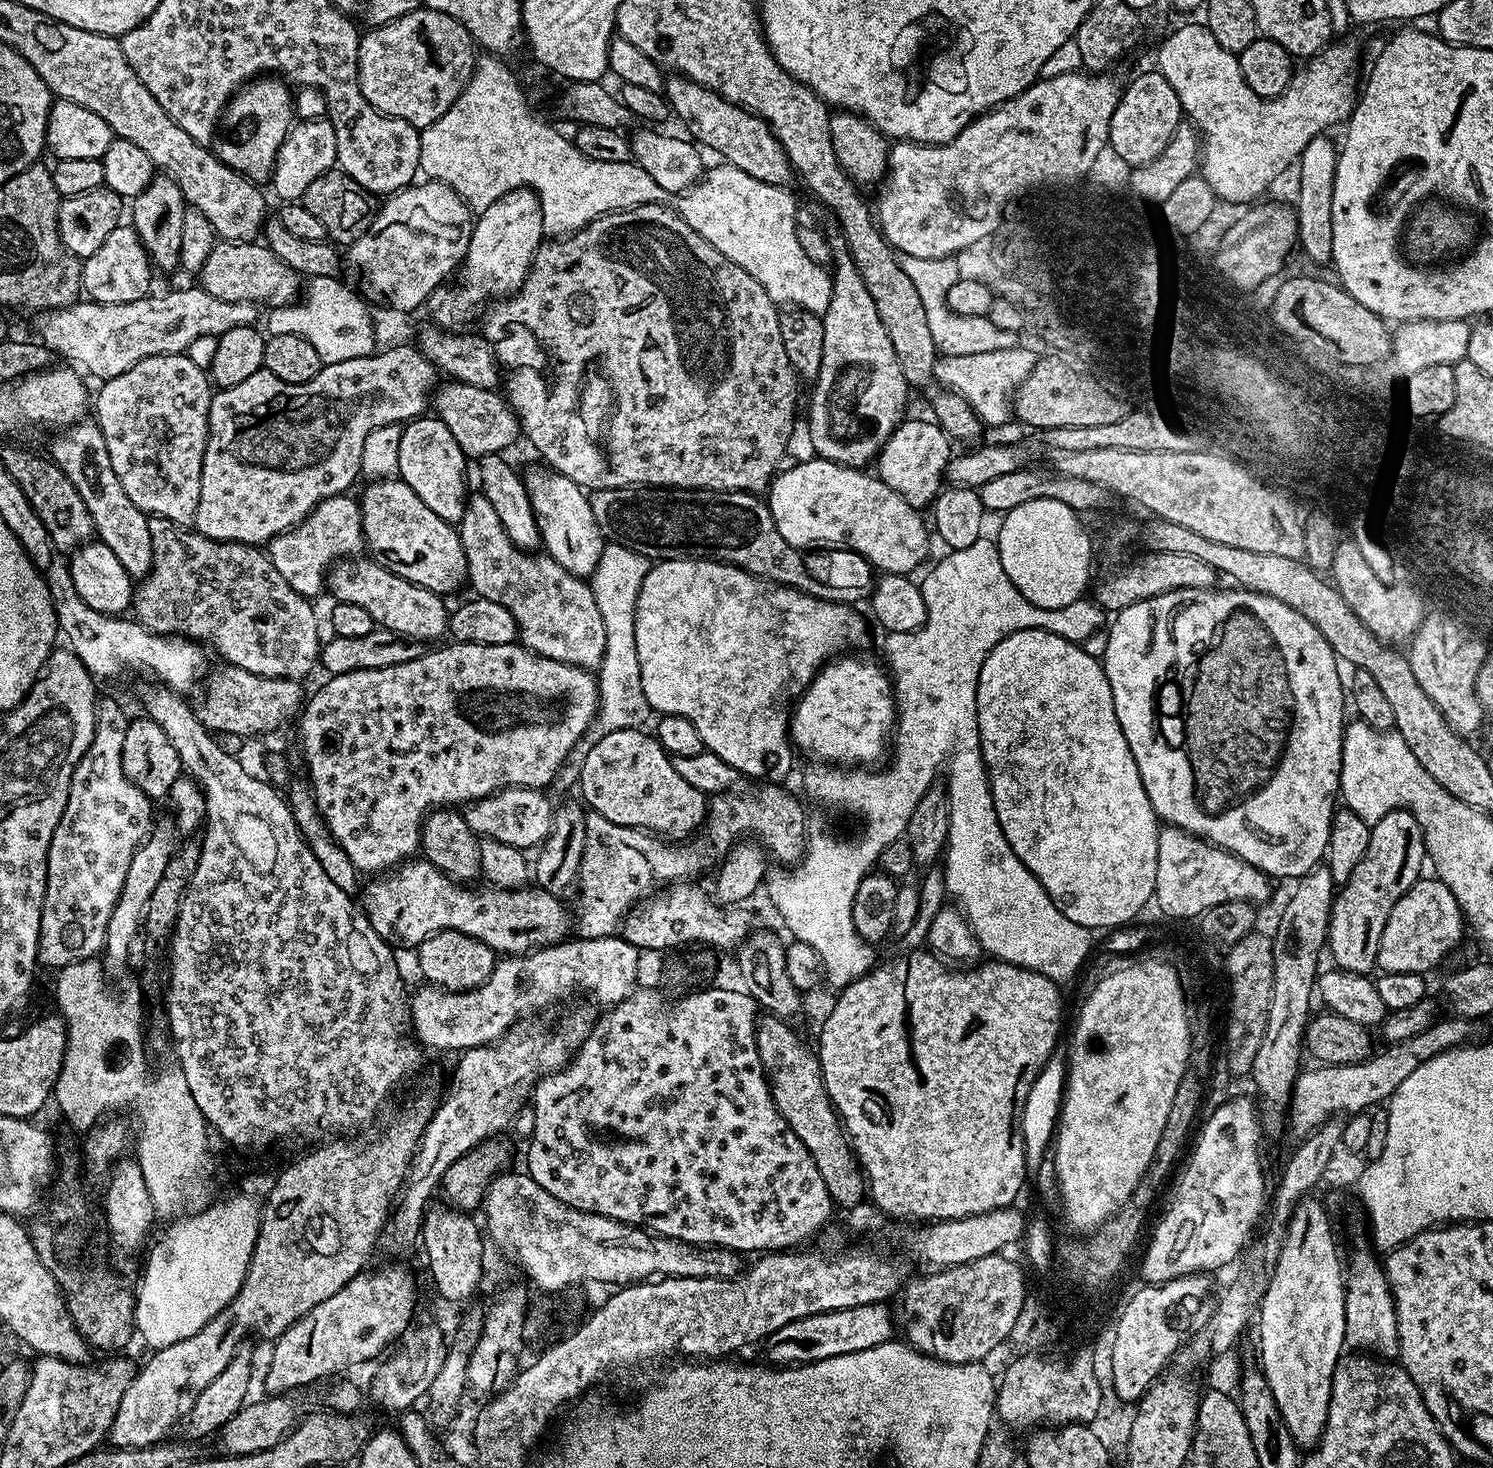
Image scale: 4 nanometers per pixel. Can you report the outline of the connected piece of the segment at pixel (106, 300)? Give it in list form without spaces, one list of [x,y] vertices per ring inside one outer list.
[[[121,226],[110,230],[106,242],[94,250],[82,264],[80,283],[82,292],[89,301],[97,304],[121,304],[134,302],[149,295],[148,279],[154,273],[153,265],[148,259],[148,253],[140,244],[138,234],[130,226]]]

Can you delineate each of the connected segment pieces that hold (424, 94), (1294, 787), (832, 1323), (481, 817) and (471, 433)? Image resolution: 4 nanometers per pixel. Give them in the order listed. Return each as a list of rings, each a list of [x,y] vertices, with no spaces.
[[[421,7],[389,24],[369,27],[360,38],[358,74],[362,94],[387,116],[402,118],[415,128],[429,128],[462,94],[476,69],[478,55],[468,29],[450,14]]]
[[[1228,586],[1218,592],[1215,587],[1206,589],[1176,589],[1173,592],[1163,593],[1161,596],[1146,598],[1145,601],[1134,602],[1134,606],[1126,606],[1120,612],[1115,613],[1116,620],[1107,629],[1108,641],[1104,644],[1104,656],[1102,663],[1104,673],[1110,682],[1110,690],[1114,698],[1114,710],[1118,722],[1122,726],[1122,734],[1126,734],[1126,742],[1134,754],[1134,762],[1138,762],[1138,774],[1142,778],[1142,786],[1150,798],[1150,806],[1156,812],[1157,817],[1165,825],[1173,828],[1181,828],[1183,832],[1188,832],[1192,836],[1199,836],[1202,840],[1207,840],[1209,844],[1217,844],[1219,848],[1225,848],[1227,852],[1233,852],[1238,858],[1242,858],[1248,864],[1255,866],[1259,872],[1263,872],[1269,878],[1275,876],[1292,876],[1299,878],[1305,876],[1308,871],[1317,867],[1325,859],[1328,851],[1328,839],[1330,838],[1330,826],[1332,825],[1332,814],[1338,804],[1338,793],[1340,790],[1340,751],[1344,745],[1344,698],[1346,702],[1346,684],[1340,681],[1340,668],[1336,652],[1326,642],[1319,630],[1311,624],[1298,610],[1294,610],[1286,602],[1278,602],[1278,598],[1272,598],[1261,592],[1252,592],[1249,588],[1239,586]]]
[[[881,1302],[878,1304],[859,1304],[853,1308],[847,1308],[846,1310],[834,1310],[833,1312],[823,1312],[822,1314],[810,1314],[806,1318],[798,1318],[794,1322],[790,1322],[786,1326],[782,1326],[782,1330],[778,1330],[774,1334],[770,1334],[768,1339],[763,1341],[762,1349],[764,1348],[764,1356],[769,1365],[779,1366],[782,1368],[790,1368],[793,1366],[799,1366],[802,1364],[813,1364],[819,1360],[825,1360],[826,1358],[838,1358],[842,1354],[854,1354],[855,1352],[865,1352],[871,1348],[880,1348],[881,1346],[889,1343],[893,1339],[892,1336],[892,1316],[894,1320],[894,1312],[888,1309],[889,1305],[887,1303]]]
[[[502,788],[490,796],[483,796],[464,812],[464,817],[477,837],[506,842],[521,850],[535,849],[544,843],[552,829],[554,804],[538,788]]]
[[[449,379],[447,383],[441,383],[435,389],[434,412],[444,423],[446,430],[454,434],[454,442],[458,442],[465,457],[494,456],[503,453],[503,448],[510,447],[516,439],[521,439],[522,429],[516,411],[508,405],[507,399],[499,391],[470,386],[454,379]]]

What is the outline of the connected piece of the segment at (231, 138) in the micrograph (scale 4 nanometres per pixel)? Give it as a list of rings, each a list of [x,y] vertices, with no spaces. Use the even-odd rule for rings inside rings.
[[[268,74],[253,78],[228,99],[227,109],[222,116],[223,131],[225,128],[228,133],[215,141],[214,151],[221,162],[231,166],[241,176],[247,176],[253,182],[267,181],[272,175],[279,148],[293,128],[297,116],[293,89],[283,79]]]

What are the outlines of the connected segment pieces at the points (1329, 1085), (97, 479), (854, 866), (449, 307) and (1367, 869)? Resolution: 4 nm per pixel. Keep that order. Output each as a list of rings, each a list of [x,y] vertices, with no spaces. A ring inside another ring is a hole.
[[[1451,1018],[1452,1020],[1437,1019],[1436,1023],[1429,1027],[1428,1030],[1418,1034],[1417,1037],[1406,1038],[1400,1043],[1389,1043],[1385,1052],[1377,1051],[1367,1060],[1358,1062],[1357,1064],[1330,1064],[1327,1066],[1312,1066],[1309,1070],[1301,1071],[1296,1078],[1296,1085],[1292,1087],[1292,1098],[1290,1101],[1290,1128],[1301,1134],[1311,1133],[1320,1127],[1321,1124],[1327,1122],[1335,1112],[1347,1114],[1360,1114],[1365,1110],[1371,1109],[1373,1106],[1380,1106],[1385,1103],[1391,1096],[1396,1093],[1398,1086],[1402,1082],[1406,1082],[1406,1078],[1410,1078],[1410,1074],[1414,1074],[1414,1070],[1418,1070],[1418,1066],[1422,1066],[1422,1062],[1426,1062],[1430,1058],[1434,1058],[1443,1052],[1449,1052],[1451,1048],[1462,1048],[1465,1044],[1473,1039],[1472,1036],[1476,1032],[1477,1021],[1472,1018]]]
[[[94,422],[84,423],[70,424],[53,435],[56,437],[52,440],[50,458],[59,466],[62,474],[74,482],[78,494],[82,494],[82,502],[86,502],[86,510],[90,510],[99,543],[110,546],[133,579],[143,579],[153,562],[149,517],[138,510],[130,498],[126,498],[126,490],[122,490],[122,482],[118,482],[118,474],[114,474],[114,466],[110,466],[110,454],[106,450],[106,438],[102,438],[102,430]]]
[[[983,536],[978,542],[973,545],[966,546],[966,550],[958,550],[957,552],[949,551],[948,557],[945,560],[940,560],[928,573],[925,574],[924,580],[919,581],[920,589],[922,590],[922,598],[926,598],[926,622],[918,630],[913,632],[890,632],[883,638],[884,652],[888,655],[888,664],[886,663],[887,671],[890,673],[892,681],[892,690],[896,698],[897,718],[894,725],[894,743],[890,748],[890,760],[892,756],[892,765],[889,768],[884,768],[880,773],[872,772],[876,770],[865,770],[860,766],[833,766],[823,762],[813,763],[812,769],[804,776],[804,788],[817,800],[820,804],[829,804],[832,808],[841,808],[844,812],[853,812],[858,819],[864,823],[864,829],[857,834],[853,840],[835,840],[832,836],[816,836],[816,834],[809,835],[808,843],[804,845],[804,858],[799,864],[795,865],[794,870],[789,876],[776,876],[772,880],[772,904],[776,907],[778,915],[784,919],[784,924],[793,933],[791,934],[795,939],[806,942],[806,946],[814,946],[814,950],[818,950],[818,958],[822,965],[823,975],[826,977],[826,984],[829,984],[833,990],[839,990],[846,987],[847,984],[853,984],[859,976],[864,976],[866,973],[871,972],[874,965],[877,963],[876,951],[873,945],[869,944],[858,934],[858,930],[854,930],[854,914],[852,907],[854,906],[854,894],[858,894],[858,882],[862,882],[862,878],[867,876],[869,872],[873,871],[874,865],[877,863],[879,855],[886,846],[890,846],[893,840],[899,840],[905,835],[907,830],[907,823],[910,822],[910,816],[914,811],[914,806],[919,802],[925,794],[928,787],[930,787],[937,779],[936,771],[944,764],[944,759],[948,756],[948,768],[952,771],[952,781],[947,781],[948,801],[951,804],[951,828],[948,834],[946,845],[946,860],[950,865],[950,892],[951,895],[960,896],[958,901],[959,907],[962,909],[965,916],[971,924],[974,934],[978,938],[981,949],[985,953],[988,952],[989,957],[995,958],[997,961],[1006,964],[1017,964],[1019,968],[1028,968],[1031,972],[1040,972],[1046,978],[1063,982],[1063,980],[1077,979],[1078,973],[1085,967],[1086,961],[1089,959],[1092,948],[1093,933],[1087,928],[1078,926],[1074,922],[1070,922],[1070,918],[1066,918],[1066,914],[1062,914],[1062,910],[1058,910],[1058,906],[1054,906],[1054,902],[1046,894],[1046,890],[1038,882],[1038,878],[1034,878],[1034,874],[1030,874],[1030,870],[1018,858],[1018,854],[1014,854],[1014,850],[1010,850],[1010,842],[1006,842],[1006,834],[1002,834],[1002,826],[998,822],[998,814],[994,810],[994,802],[992,801],[992,787],[989,786],[987,779],[981,778],[985,775],[984,759],[980,753],[980,731],[978,730],[978,722],[976,721],[976,687],[978,686],[978,678],[982,670],[982,662],[986,662],[989,652],[994,646],[998,646],[998,642],[1002,642],[1002,638],[1006,638],[1012,632],[1018,630],[1030,630],[1031,628],[1041,628],[1050,634],[1058,634],[1062,638],[1066,638],[1070,642],[1083,645],[1084,640],[1088,640],[1100,627],[1105,627],[1104,619],[1106,613],[1099,604],[1093,602],[1088,598],[1081,598],[1072,605],[1062,606],[1060,609],[1042,609],[1036,606],[1033,602],[1027,600],[1015,588],[1014,582],[1007,577],[1006,570],[1003,569],[1002,559],[999,558],[999,550],[997,543],[989,537]]]
[[[531,188],[510,190],[502,194],[498,202],[490,202],[490,206],[475,217],[471,244],[462,267],[451,282],[441,284],[428,295],[426,308],[432,311],[436,319],[433,321],[449,330],[463,329],[479,304],[487,305],[517,292],[524,285],[524,279],[532,269],[532,259],[545,236],[540,199]]]
[[[1403,806],[1385,811],[1382,819],[1371,825],[1370,842],[1366,854],[1354,874],[1337,891],[1332,902],[1332,913],[1328,923],[1328,943],[1330,956],[1336,959],[1335,967],[1346,972],[1368,974],[1376,968],[1376,955],[1394,902],[1410,886],[1421,879],[1420,872],[1426,868],[1424,832],[1418,826],[1418,818]],[[1371,970],[1371,971],[1370,971]]]

